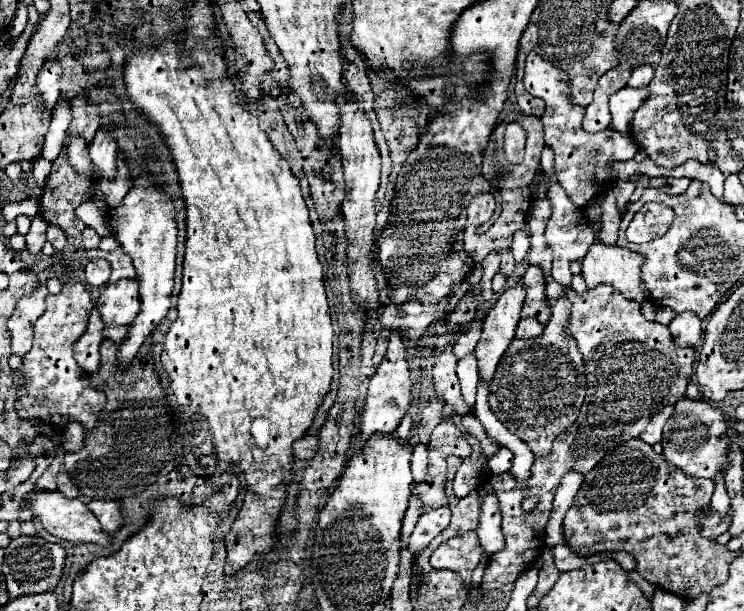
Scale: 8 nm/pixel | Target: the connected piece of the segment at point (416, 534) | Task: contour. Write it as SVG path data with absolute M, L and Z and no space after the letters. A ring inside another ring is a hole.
M449 507L423 513L409 537L409 551L413 555L421 553L449 525L449 517L451 517Z

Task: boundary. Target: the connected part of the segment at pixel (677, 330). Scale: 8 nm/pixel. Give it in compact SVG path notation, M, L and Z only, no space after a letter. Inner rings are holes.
M679 313L671 323L669 323L671 335L677 345L681 347L697 347L703 337L703 321L695 313Z

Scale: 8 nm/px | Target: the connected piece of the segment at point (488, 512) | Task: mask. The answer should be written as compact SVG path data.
M489 487L481 489L481 499L483 499L481 517L479 517L479 527L475 529L475 533L483 545L485 555L490 557L505 547L505 540L501 531L502 515L499 502Z

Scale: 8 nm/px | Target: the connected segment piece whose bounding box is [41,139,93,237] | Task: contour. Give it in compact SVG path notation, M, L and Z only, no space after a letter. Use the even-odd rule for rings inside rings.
M67 139L63 143L63 149L59 153L59 157L53 161L51 167L51 175L43 187L43 195L41 195L41 215L47 223L59 225L67 237L77 237L83 233L85 223L75 215L75 209L79 203L83 203L85 199L93 197L93 181L89 177L81 177L79 173L73 171L73 167L69 165L67 159Z

